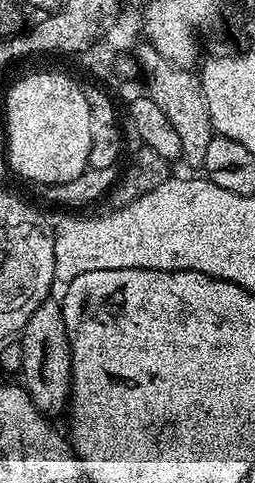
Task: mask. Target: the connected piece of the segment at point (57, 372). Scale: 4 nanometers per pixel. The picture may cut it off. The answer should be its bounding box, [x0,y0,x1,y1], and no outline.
[18,296,72,416]

